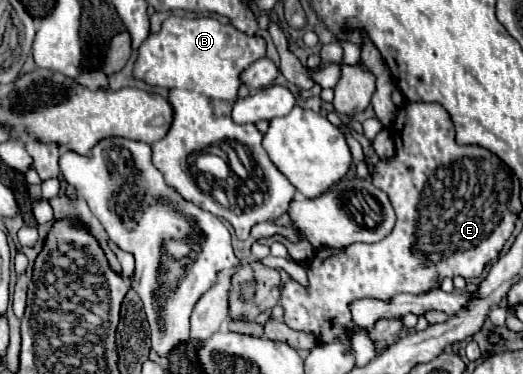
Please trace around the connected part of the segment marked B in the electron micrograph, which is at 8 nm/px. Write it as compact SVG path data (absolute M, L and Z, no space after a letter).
M169 16L159 34L149 36L137 48L133 78L159 88L187 88L209 98L235 100L241 86L239 74L265 56L261 36L245 36L233 26L223 26L213 18Z

